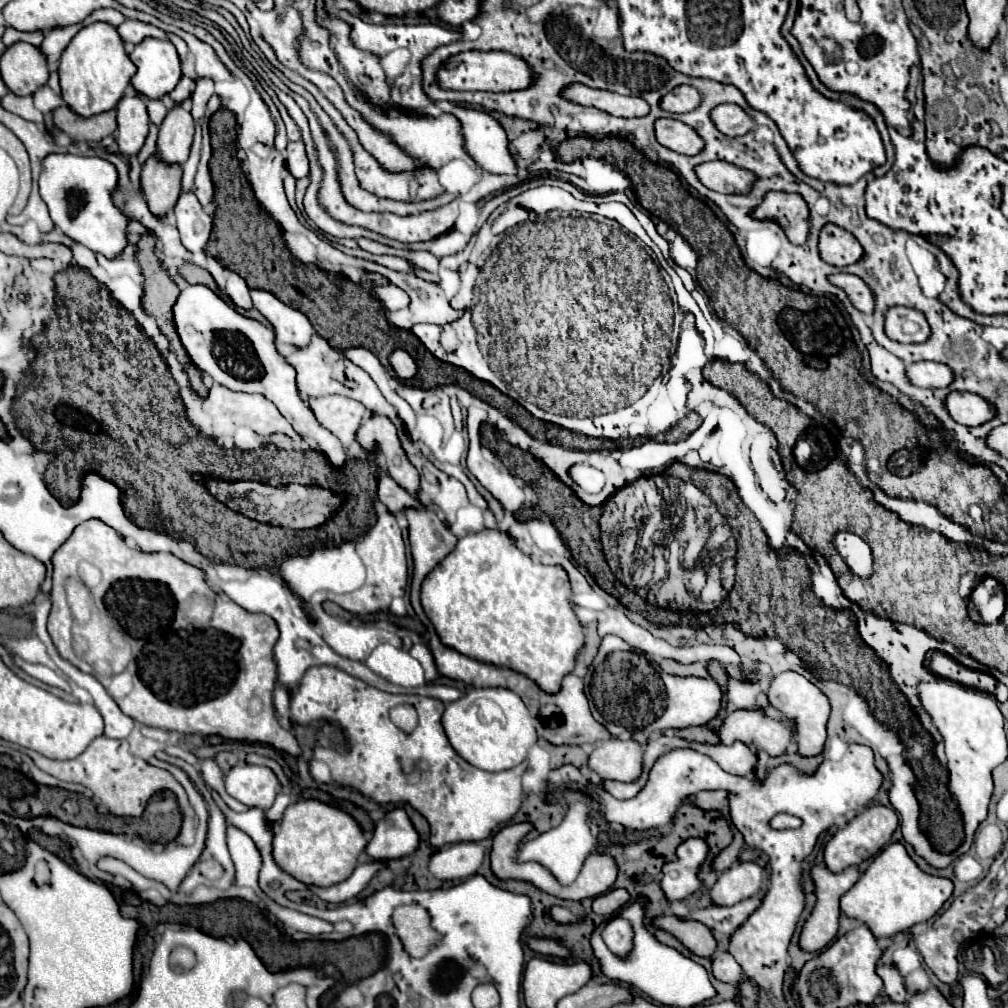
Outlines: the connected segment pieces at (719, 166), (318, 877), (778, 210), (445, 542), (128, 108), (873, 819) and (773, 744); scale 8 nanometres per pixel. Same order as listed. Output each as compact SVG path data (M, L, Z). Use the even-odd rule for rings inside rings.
M720 160L698 164L698 168L694 168L694 172L706 188L710 188L714 192L722 192L722 194L748 192L754 182L752 172L746 172L742 168L734 168L732 164L726 164Z
M300 800L284 810L282 824L274 834L272 848L274 862L284 872L304 882L306 886L326 888L346 880L346 876L354 872L358 856L366 848L366 840L350 814L318 800Z
M766 192L766 196L762 198L762 202L750 212L750 216L758 218L758 220L774 220L776 224L780 224L780 228L784 230L784 234L788 236L788 240L792 244L804 244L808 238L808 206L804 202L802 196L798 194L788 194L788 192Z
M406 508L408 518L408 540L414 558L414 574L410 586L412 604L420 604L420 584L424 576L438 566L438 562L448 556L456 546L456 536L446 528L446 524L428 508Z
M138 96L122 98L116 106L116 114L120 128L120 134L116 130L116 142L120 152L126 156L138 154L148 136L148 122L150 122L144 102Z
M870 806L862 814L858 814L852 822L848 822L842 830L838 830L824 848L824 862L830 872L842 872L844 868L858 866L860 862L876 856L892 838L898 826L898 816L892 808L886 806Z
M736 710L732 712L726 720L724 726L718 732L722 744L732 744L732 742L744 742L756 746L756 752L766 752L768 756L782 756L784 752L790 750L794 734L788 730L786 720L772 720L768 718L762 710Z

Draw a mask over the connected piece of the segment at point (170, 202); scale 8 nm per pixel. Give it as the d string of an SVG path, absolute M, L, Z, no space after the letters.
M158 156L148 158L142 166L142 194L150 212L158 218L168 216L180 196L182 168L176 164L164 164Z

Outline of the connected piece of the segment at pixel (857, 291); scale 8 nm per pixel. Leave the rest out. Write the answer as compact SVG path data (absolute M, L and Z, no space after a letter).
M830 274L830 284L842 288L846 292L846 296L850 298L850 302L854 304L856 310L860 310L866 318L872 316L874 312L874 296L870 292L870 288L854 274Z

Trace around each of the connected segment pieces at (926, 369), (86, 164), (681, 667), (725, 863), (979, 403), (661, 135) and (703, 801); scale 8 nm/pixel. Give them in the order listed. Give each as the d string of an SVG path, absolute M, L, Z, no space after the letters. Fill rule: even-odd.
M922 360L906 366L906 378L918 388L946 388L954 380L954 374L944 364Z
M50 154L44 160L44 172L40 174L40 196L48 204L50 218L54 220L54 224L68 238L84 244L92 252L114 258L128 244L124 230L130 222L130 218L120 208L116 208L112 200L116 182L116 168L102 158ZM72 200L78 200L78 206L72 206Z
M662 660L660 662L660 668L666 672L666 674L672 674L672 676L698 676L698 678L706 678L708 672L702 664L680 664L680 662L674 662L674 660Z
M734 832L734 840L732 840L732 844L730 844L728 848L724 848L724 850L714 858L712 868L714 868L718 874L724 872L724 870L728 870L728 868L738 860L738 852L740 852L742 846L744 846L744 840L742 840L740 832Z
M950 392L944 404L952 420L956 420L962 426L980 426L996 414L992 404L988 404L984 398L972 392Z
M658 118L654 122L654 132L656 132L656 140L664 148L670 148L670 150L680 152L680 154L692 156L704 148L702 138L690 126L678 122L678 120Z
M698 792L694 796L694 806L702 810L716 810L722 812L722 816L728 816L728 796L726 792Z

